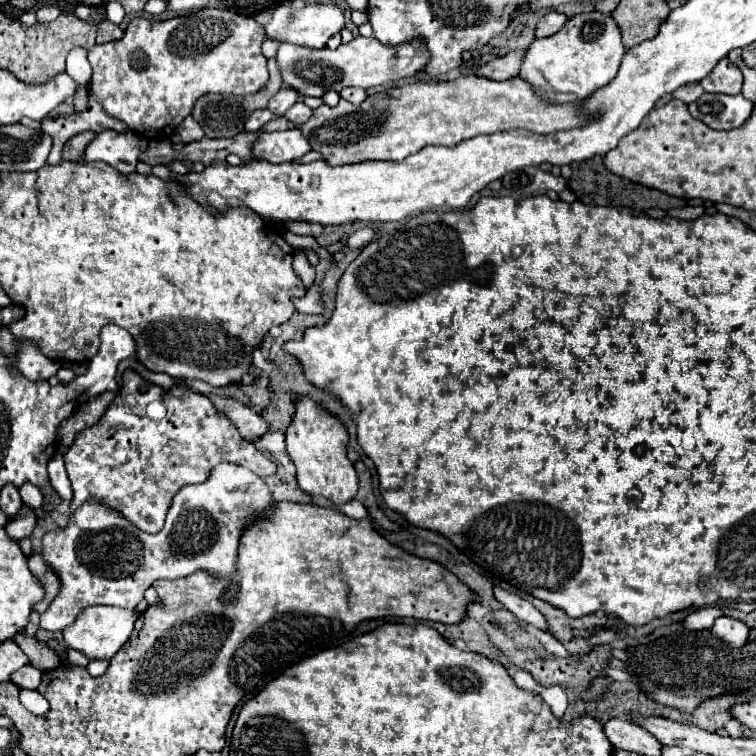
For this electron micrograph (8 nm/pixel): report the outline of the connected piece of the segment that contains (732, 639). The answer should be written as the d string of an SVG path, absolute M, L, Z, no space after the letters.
M718 617L714 627L712 627L712 633L716 637L720 637L722 641L726 641L730 647L742 647L748 639L748 633L750 633L750 627L746 627L746 623L742 623L740 619L734 619L734 617Z

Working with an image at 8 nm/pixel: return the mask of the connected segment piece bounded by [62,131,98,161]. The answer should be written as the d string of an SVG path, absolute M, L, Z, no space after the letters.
M84 131L84 133L78 133L78 135L70 137L70 139L64 143L62 159L64 159L64 161L80 161L80 159L84 157L86 145L88 145L96 135L98 135L98 133L94 133L94 131Z

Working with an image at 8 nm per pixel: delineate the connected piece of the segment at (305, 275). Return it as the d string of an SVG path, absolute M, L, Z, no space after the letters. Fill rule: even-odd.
M296 251L296 253L294 253L294 271L296 271L296 275L304 281L306 287L312 285L312 281L314 281L314 271L312 271L312 267L310 267L304 251Z

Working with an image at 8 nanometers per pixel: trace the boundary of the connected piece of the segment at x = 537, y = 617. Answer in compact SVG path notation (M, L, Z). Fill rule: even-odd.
M492 587L492 591L494 591L494 597L500 599L500 603L502 603L508 611L512 611L518 619L522 619L522 621L528 623L528 625L534 625L534 627L540 629L540 631L546 631L546 629L548 629L548 623L546 623L544 615L542 615L532 603L528 603L526 599L518 597L518 595L514 595L514 593L504 591L502 587Z

